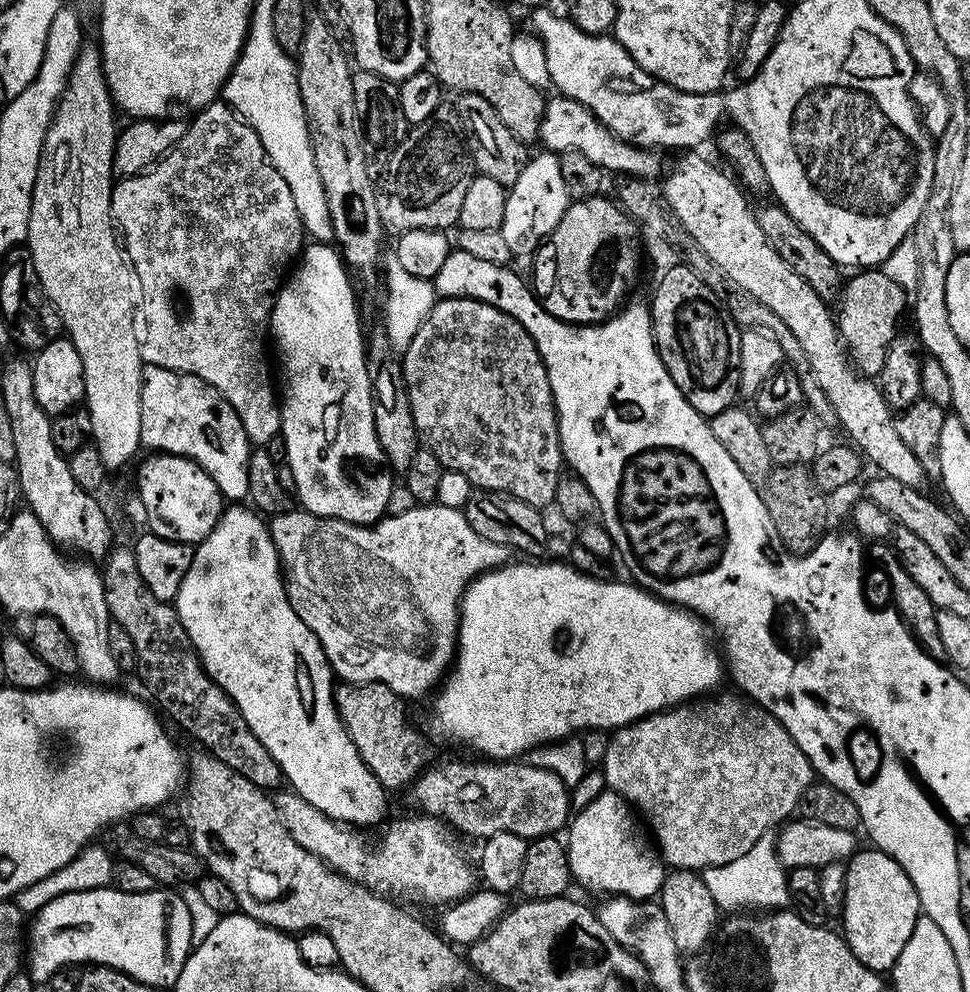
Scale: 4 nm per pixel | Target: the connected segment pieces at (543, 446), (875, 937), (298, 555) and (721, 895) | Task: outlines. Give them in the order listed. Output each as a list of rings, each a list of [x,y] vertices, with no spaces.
[[[466,296],[437,299],[432,307],[432,313],[422,322],[418,334],[410,342],[410,346],[403,349],[402,363],[404,366],[404,381],[406,390],[410,394],[410,410],[414,414],[414,426],[420,435],[420,443],[428,448],[438,458],[438,462],[449,472],[466,474],[473,489],[485,492],[506,492],[508,495],[526,502],[530,506],[541,510],[547,509],[554,501],[554,490],[558,490],[558,478],[562,475],[564,453],[560,450],[560,427],[556,421],[556,403],[552,401],[550,378],[546,374],[546,366],[542,362],[536,343],[530,334],[512,316],[502,310],[490,306],[481,300],[470,300]]]
[[[868,846],[868,849],[857,850],[852,853],[846,864],[846,886],[844,887],[844,928],[842,935],[847,940],[852,953],[870,970],[884,974],[891,970],[896,964],[898,954],[902,954],[902,946],[910,942],[910,934],[914,930],[922,909],[920,899],[902,866],[894,862],[886,853],[881,852],[875,846]]]
[[[435,502],[421,504],[404,514],[385,515],[384,519],[374,524],[351,524],[345,520],[331,520],[328,516],[315,516],[312,512],[293,510],[281,516],[271,517],[270,531],[272,541],[276,543],[276,549],[280,555],[283,571],[286,573],[286,587],[288,589],[288,601],[290,606],[314,630],[318,642],[322,642],[322,648],[329,662],[332,664],[333,673],[341,681],[349,684],[369,684],[378,682],[390,686],[399,696],[411,698],[411,696],[424,696],[431,693],[445,679],[446,673],[453,667],[460,635],[460,602],[464,591],[477,576],[483,576],[491,572],[493,568],[499,568],[510,560],[510,549],[504,544],[495,544],[482,534],[478,534],[466,522],[463,511],[450,506],[442,506]]]
[[[771,835],[764,836],[742,858],[726,862],[717,868],[705,868],[702,872],[706,888],[714,898],[717,909],[728,910],[780,910],[789,903],[788,877],[780,864],[779,854]]]

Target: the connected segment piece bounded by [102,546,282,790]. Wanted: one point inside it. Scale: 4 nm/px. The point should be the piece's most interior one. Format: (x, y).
(167, 660)

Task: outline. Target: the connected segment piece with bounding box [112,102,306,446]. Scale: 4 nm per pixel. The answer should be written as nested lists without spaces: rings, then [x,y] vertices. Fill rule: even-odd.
[[[213,102],[199,109],[193,116],[196,117],[193,118],[192,124],[190,120],[185,127],[180,141],[158,163],[138,176],[131,176],[125,180],[117,179],[112,190],[112,219],[122,233],[122,248],[132,265],[138,285],[138,296],[142,301],[140,359],[144,364],[162,366],[166,370],[197,376],[210,386],[214,386],[238,414],[248,435],[249,445],[268,446],[271,445],[272,439],[280,436],[280,405],[277,389],[276,392],[272,389],[272,376],[268,373],[268,352],[264,349],[264,343],[269,343],[270,340],[273,299],[280,291],[281,283],[290,265],[299,257],[302,245],[305,243],[304,223],[300,220],[298,206],[294,206],[294,194],[290,194],[290,186],[286,186],[286,178],[278,174],[258,134],[254,134],[252,127],[233,112],[231,104]],[[142,192],[148,192],[148,200],[142,198],[144,196]],[[176,292],[181,292],[188,299],[188,313],[185,316],[179,316],[176,313]]]

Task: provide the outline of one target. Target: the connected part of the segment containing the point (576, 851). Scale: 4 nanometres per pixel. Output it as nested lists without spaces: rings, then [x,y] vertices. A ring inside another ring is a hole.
[[[588,770],[581,781],[570,788],[570,793],[571,807],[576,810],[584,808],[571,817],[566,828],[568,869],[572,871],[573,881],[592,892],[608,892],[604,894],[626,896],[629,900],[652,900],[664,884],[666,865],[654,851],[653,841],[649,837],[648,841],[646,837],[640,836],[636,829],[637,817],[632,805],[617,792],[606,790],[604,773],[600,770]]]

